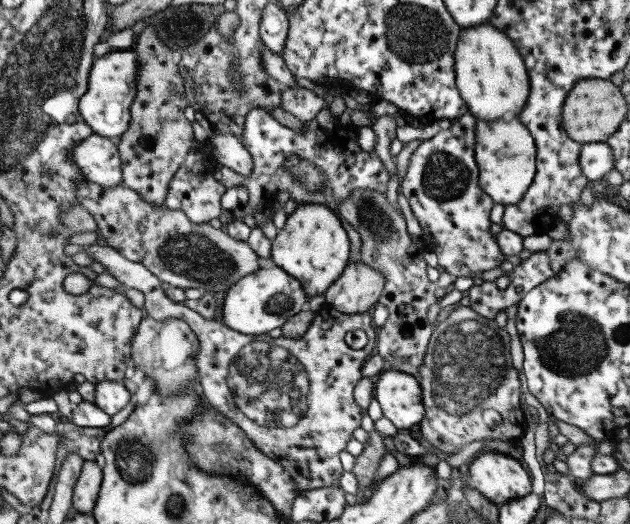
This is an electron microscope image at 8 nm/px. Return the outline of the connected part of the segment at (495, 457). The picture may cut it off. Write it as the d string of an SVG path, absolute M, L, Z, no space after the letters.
M489 450L475 454L461 470L458 479L461 481L461 492L463 492L463 488L477 490L481 496L485 496L489 502L496 504L496 506L531 493L531 476L522 461L504 453Z

